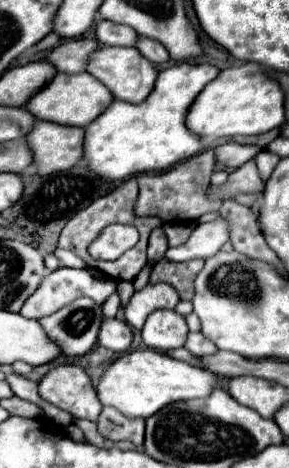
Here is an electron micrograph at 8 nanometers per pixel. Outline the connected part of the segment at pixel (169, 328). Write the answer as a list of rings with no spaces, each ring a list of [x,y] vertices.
[[[168,309],[154,311],[146,319],[146,325],[142,329],[142,341],[146,343],[146,347],[158,349],[160,353],[182,347],[186,335],[188,335],[186,319],[176,311]]]

